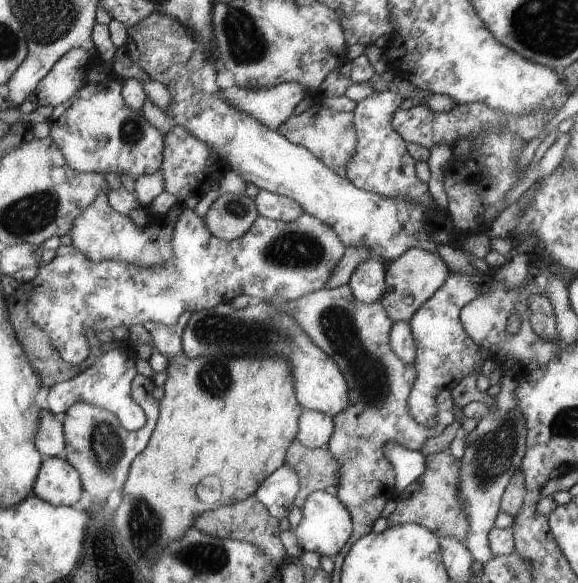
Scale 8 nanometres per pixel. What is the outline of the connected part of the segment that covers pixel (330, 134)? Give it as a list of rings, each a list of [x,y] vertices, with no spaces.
[[[314,103],[299,116],[291,115],[278,131],[286,136],[292,143],[307,147],[318,156],[328,167],[336,169],[345,167],[347,161],[357,152],[358,135],[354,126],[354,116],[351,111],[336,111],[327,105]]]

